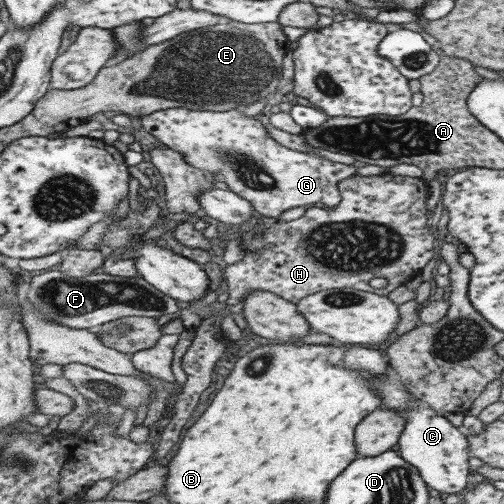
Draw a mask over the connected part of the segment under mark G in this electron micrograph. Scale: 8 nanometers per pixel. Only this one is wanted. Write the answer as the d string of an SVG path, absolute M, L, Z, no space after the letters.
M166 108L138 118L143 130L152 134L167 148L173 149L197 169L219 173L233 194L247 200L260 216L276 218L289 210L303 206L331 207L340 201L337 182L355 174L354 164L341 164L291 150L277 144L257 118L242 116L236 108L225 112Z

